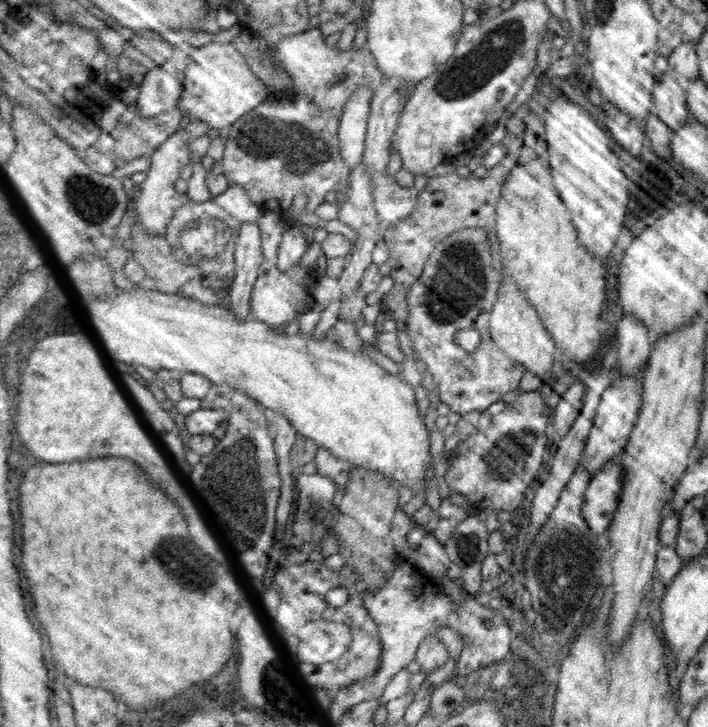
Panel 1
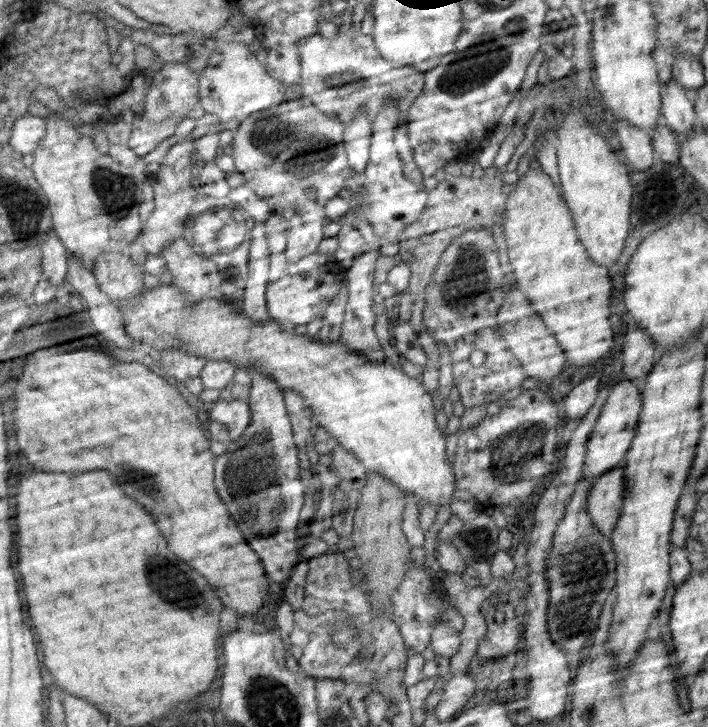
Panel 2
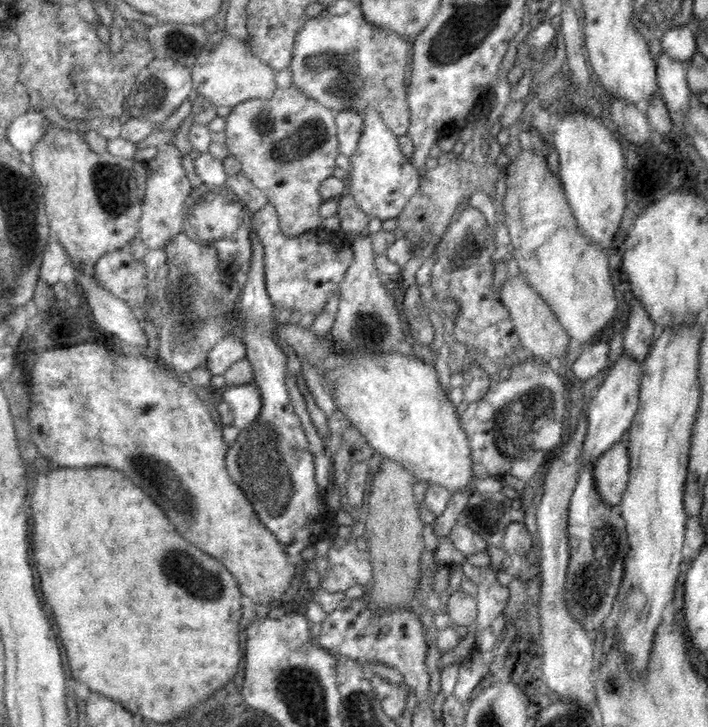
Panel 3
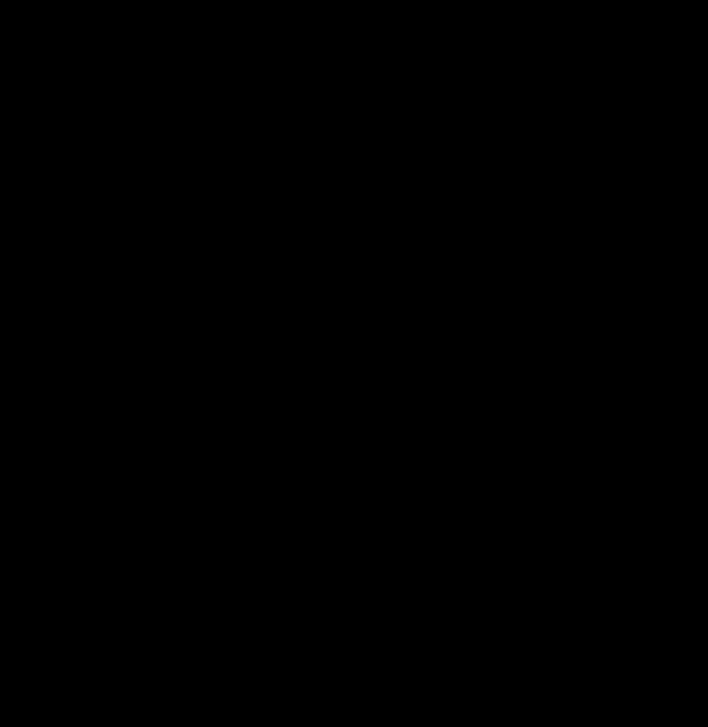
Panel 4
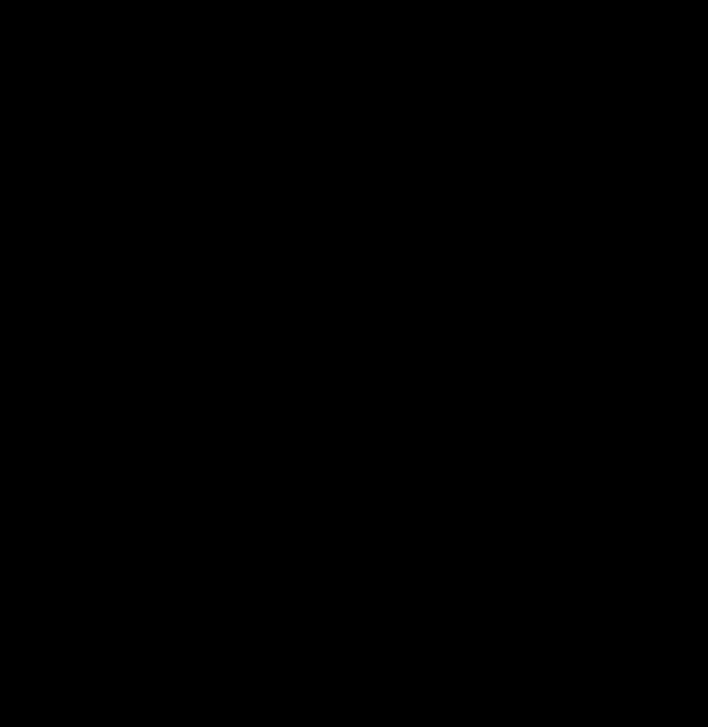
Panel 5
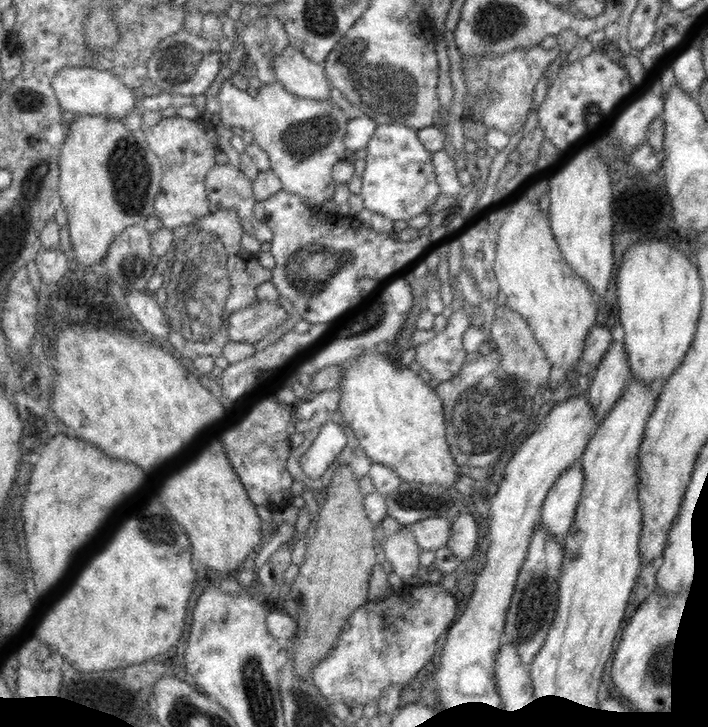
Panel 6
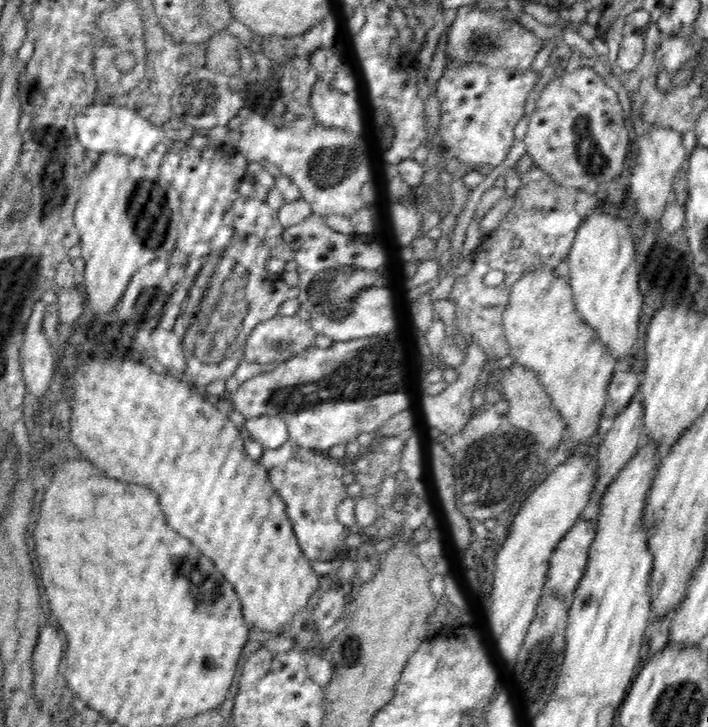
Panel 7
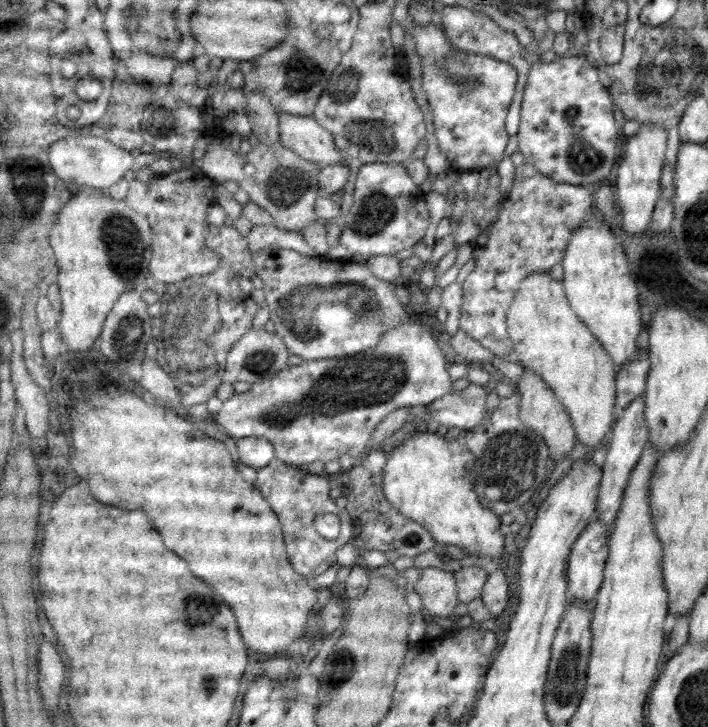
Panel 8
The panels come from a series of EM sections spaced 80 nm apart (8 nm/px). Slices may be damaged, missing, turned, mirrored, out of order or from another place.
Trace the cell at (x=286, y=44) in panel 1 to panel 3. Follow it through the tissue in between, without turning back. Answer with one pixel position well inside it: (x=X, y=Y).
(x=337, y=59)

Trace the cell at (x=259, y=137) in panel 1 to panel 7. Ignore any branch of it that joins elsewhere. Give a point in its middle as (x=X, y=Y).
(x=328, y=165)

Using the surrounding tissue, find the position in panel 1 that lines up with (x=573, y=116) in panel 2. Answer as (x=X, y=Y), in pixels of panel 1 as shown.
(x=569, y=118)

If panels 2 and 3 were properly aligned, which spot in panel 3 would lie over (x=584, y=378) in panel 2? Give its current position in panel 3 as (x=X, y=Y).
(x=587, y=344)

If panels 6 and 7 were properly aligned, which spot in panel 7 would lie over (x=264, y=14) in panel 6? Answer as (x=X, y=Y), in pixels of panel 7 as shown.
(x=290, y=43)

